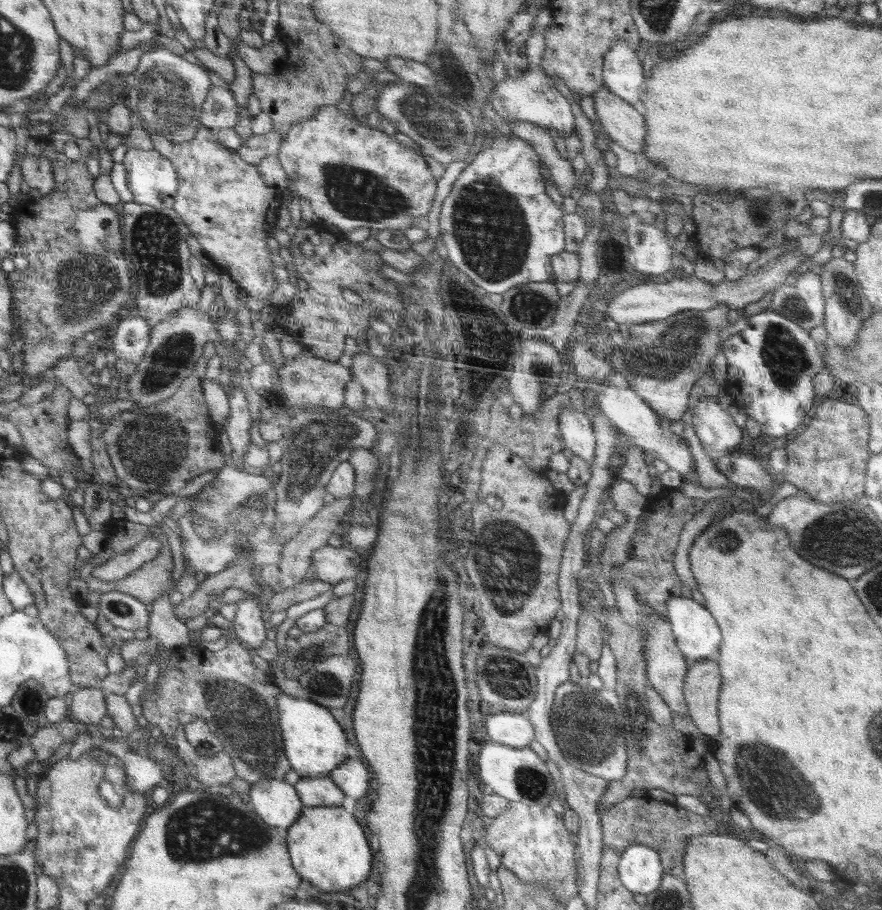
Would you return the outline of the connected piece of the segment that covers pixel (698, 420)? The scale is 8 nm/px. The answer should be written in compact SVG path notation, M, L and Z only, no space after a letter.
M700 398L692 408L692 424L705 452L713 459L739 452L742 429L736 425L728 410L721 407L717 398Z

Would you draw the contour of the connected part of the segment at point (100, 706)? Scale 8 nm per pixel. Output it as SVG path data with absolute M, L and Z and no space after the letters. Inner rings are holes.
M99 685L94 687L82 687L71 693L70 718L80 721L84 725L88 723L98 724L104 716L107 716L106 693Z

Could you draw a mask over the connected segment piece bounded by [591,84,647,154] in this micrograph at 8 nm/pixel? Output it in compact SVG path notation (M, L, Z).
M606 84L600 86L591 96L602 130L606 131L617 145L640 154L647 136L644 116L629 102L608 92Z

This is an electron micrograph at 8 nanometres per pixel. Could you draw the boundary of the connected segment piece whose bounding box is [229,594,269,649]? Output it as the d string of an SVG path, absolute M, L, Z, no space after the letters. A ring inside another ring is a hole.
M256 595L239 601L236 618L230 636L249 648L258 648L266 638L269 629L261 618L261 611L255 602Z

